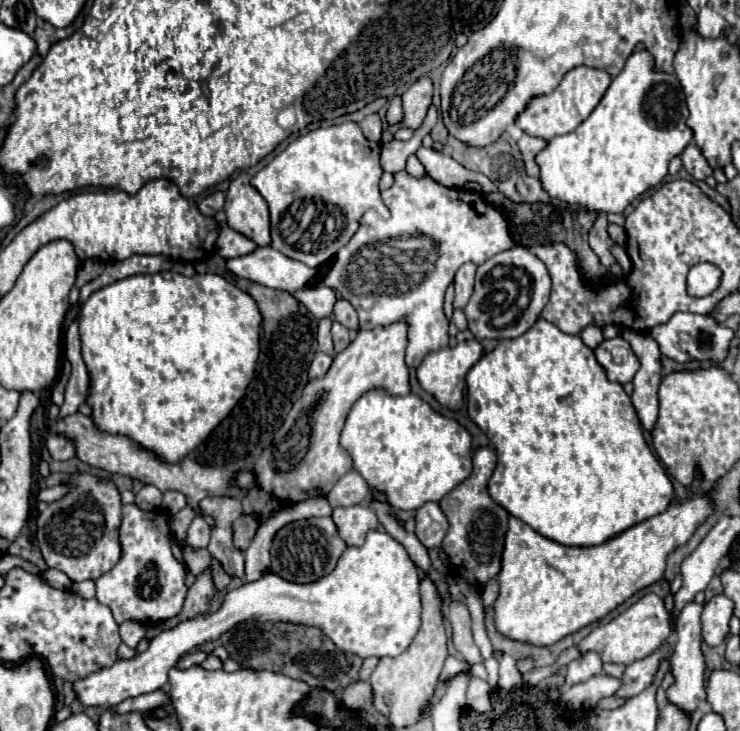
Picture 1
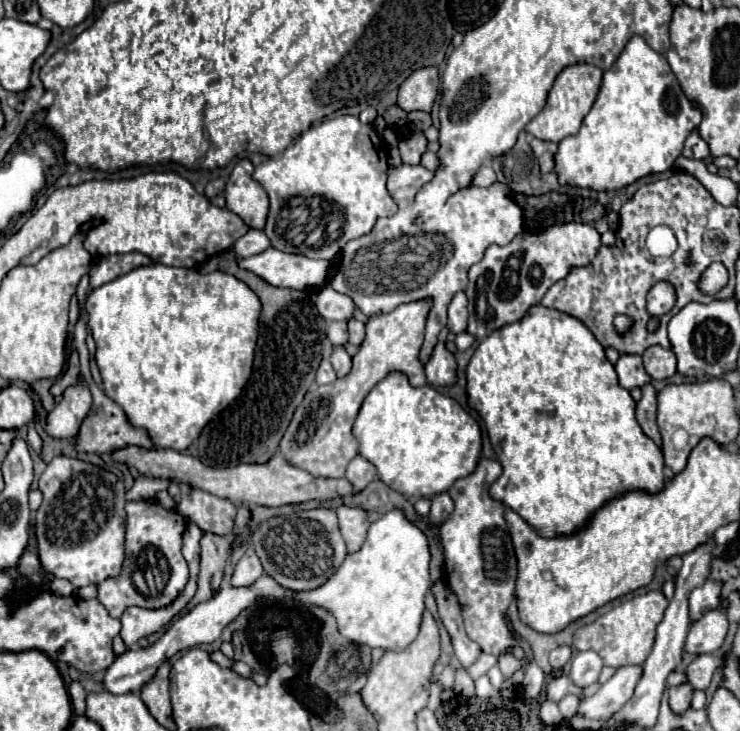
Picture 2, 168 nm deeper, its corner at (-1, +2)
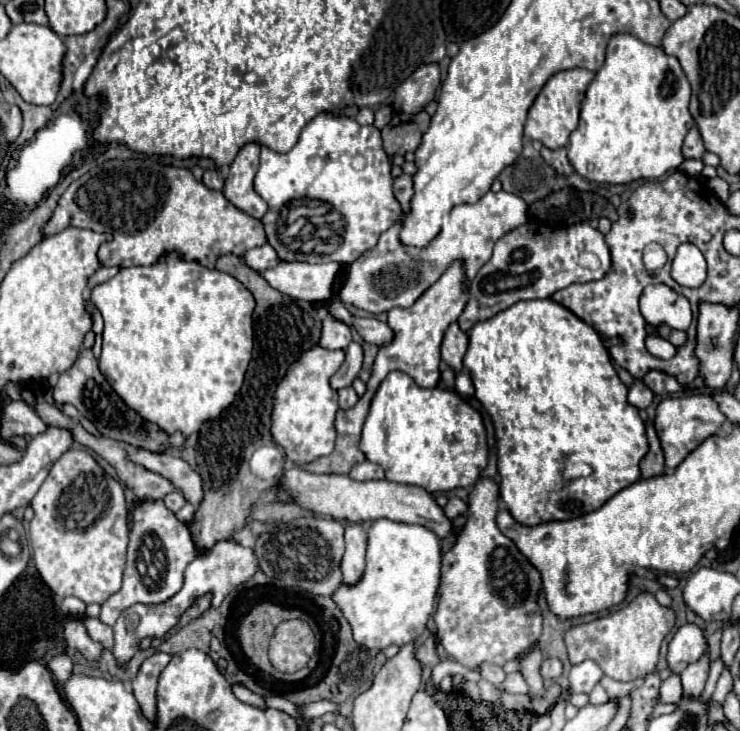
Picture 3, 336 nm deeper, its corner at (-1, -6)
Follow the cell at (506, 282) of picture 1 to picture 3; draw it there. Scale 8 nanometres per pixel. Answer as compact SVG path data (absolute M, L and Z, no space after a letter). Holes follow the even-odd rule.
M588 223L570 227L544 229L538 225L522 225L496 241L490 261L478 271L470 285L470 299L464 313L458 317L462 331L472 325L492 319L496 313L512 307L516 301L546 299L554 291L572 283L588 283L604 277L610 269L610 251L604 235ZM532 229L532 231L530 231Z

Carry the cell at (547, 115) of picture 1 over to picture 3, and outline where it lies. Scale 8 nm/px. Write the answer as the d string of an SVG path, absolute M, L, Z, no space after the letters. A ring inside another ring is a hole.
M568 69L568 71L560 71L560 73L552 75L528 111L524 135L528 139L540 141L548 149L566 147L570 133L576 131L584 93L586 93L588 85L592 83L592 79L594 79L594 73L588 69Z

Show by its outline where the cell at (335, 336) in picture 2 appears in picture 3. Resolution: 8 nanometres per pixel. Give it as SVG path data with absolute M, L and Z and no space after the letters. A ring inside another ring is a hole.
M330 315L324 317L322 321L322 339L320 347L324 349L346 349L352 341L352 331L348 325L334 321Z

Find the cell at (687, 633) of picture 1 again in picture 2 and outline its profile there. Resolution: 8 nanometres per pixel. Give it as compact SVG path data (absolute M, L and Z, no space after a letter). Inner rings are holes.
M708 579L702 587L696 587L690 593L690 619L696 621L696 617L702 617L706 611L712 611L720 605L722 595L722 581Z

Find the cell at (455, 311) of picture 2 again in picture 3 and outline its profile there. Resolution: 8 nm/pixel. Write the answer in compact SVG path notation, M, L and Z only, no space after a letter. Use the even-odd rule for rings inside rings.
M452 323L446 333L444 333L444 341L442 341L442 359L454 369L460 371L462 369L462 359L464 353L468 351L468 335L464 331L460 331L458 323Z

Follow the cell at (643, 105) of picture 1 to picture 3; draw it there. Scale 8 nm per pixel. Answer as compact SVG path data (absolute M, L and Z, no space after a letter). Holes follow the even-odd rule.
M618 33L610 39L606 49L604 67L596 73L594 81L586 89L582 101L580 125L570 135L568 161L574 171L592 183L624 185L636 179L656 179L684 163L680 153L682 141L694 119L688 111L690 83L676 57L670 57L662 47L652 47L628 33Z

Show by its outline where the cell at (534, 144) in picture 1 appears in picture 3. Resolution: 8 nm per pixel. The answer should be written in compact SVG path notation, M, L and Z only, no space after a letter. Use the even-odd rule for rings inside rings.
M542 147L540 155L542 155L544 161L546 161L548 165L552 165L552 167L556 169L556 173L560 173L560 175L570 175L570 173L574 171L572 165L570 165L570 161L568 161L568 157L566 157L566 149L564 149L564 147L562 147L562 149L556 149L556 151Z

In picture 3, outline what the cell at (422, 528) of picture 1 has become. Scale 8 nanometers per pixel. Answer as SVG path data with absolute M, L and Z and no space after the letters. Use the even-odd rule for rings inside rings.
M452 497L452 499L446 503L444 513L446 513L448 519L456 519L458 515L464 515L464 513L466 513L466 503L464 503L462 499L458 499L458 497Z

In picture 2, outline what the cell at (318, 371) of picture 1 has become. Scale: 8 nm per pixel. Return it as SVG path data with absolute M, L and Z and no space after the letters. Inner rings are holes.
M322 359L320 367L316 371L316 383L318 385L328 385L328 383L334 383L334 381L336 381L336 373L334 373L330 361L328 359Z

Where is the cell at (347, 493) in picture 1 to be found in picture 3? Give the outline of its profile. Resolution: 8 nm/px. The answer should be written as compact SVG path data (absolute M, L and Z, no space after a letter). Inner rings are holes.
M362 461L358 463L352 471L350 471L350 477L356 479L356 481L372 481L372 479L384 479L384 469L376 463L370 463L370 461Z

